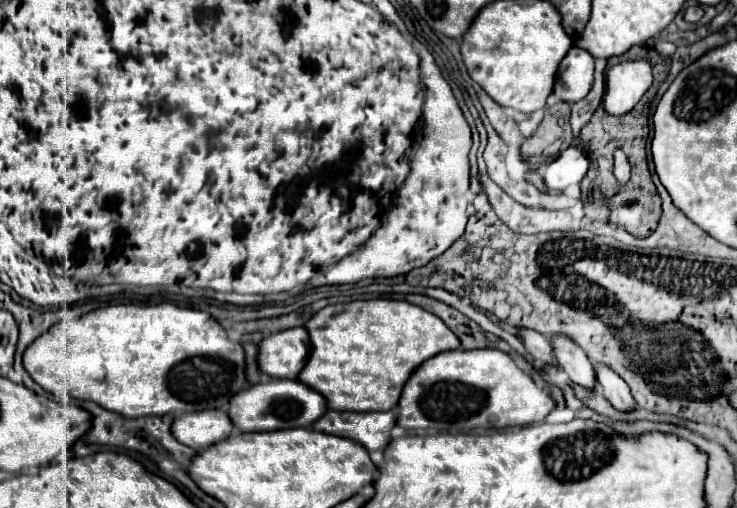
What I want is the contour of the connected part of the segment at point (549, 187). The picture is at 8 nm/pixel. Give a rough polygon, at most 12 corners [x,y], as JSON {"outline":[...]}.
{"outline":[[578,148],[564,150],[542,172],[546,192],[580,184],[588,158]]}

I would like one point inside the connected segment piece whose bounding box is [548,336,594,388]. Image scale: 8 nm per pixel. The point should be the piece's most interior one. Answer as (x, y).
(568, 355)

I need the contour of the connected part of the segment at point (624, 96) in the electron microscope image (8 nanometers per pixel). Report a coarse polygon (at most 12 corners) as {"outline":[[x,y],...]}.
{"outline":[[622,62],[606,72],[602,108],[620,116],[652,83],[648,62]]}

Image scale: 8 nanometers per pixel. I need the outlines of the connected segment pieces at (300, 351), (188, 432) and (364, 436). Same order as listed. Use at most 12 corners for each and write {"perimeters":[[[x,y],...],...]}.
{"perimeters":[[[306,328],[260,342],[260,370],[298,378],[310,354]],[[228,412],[182,414],[178,442],[206,450],[234,432]],[[334,412],[312,428],[384,450],[396,414]]]}

